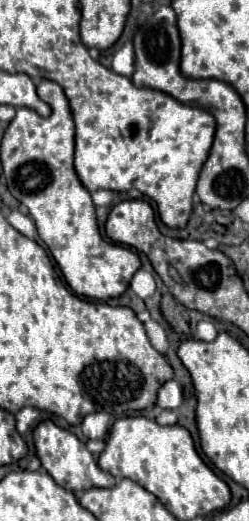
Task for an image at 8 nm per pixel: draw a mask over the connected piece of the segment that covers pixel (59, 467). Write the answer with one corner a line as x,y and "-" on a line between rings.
41,421
35,427
33,443
35,443
35,451
37,451
37,457
43,465
43,469
53,477
53,481
57,485
65,487
67,491
81,493
81,491
87,491
93,487
113,487
115,485
115,477
111,473
99,469
93,455
87,451
85,443
81,443
71,431
57,427
53,421

